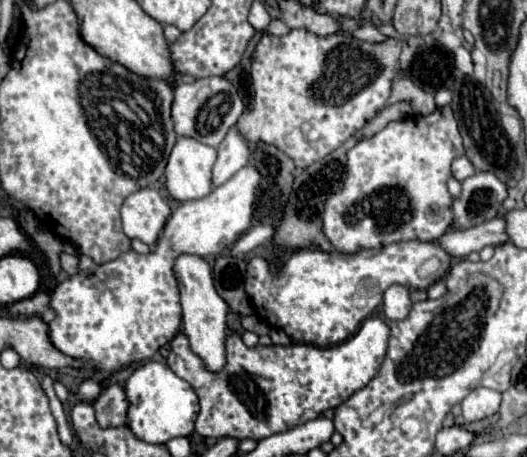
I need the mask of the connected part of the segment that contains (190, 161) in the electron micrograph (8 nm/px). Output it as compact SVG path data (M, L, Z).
M180 136L164 170L164 184L170 196L178 202L186 202L210 194L214 162L216 148L200 144L188 136Z

